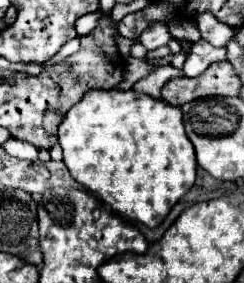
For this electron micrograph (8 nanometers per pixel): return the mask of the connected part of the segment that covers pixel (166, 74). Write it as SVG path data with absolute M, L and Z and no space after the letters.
M162 66L162 68L156 68L154 72L150 72L146 78L138 80L132 90L134 92L142 92L142 94L150 94L154 98L160 98L160 90L162 86L170 80L170 78L176 78L176 76L182 76L182 72L174 66Z

